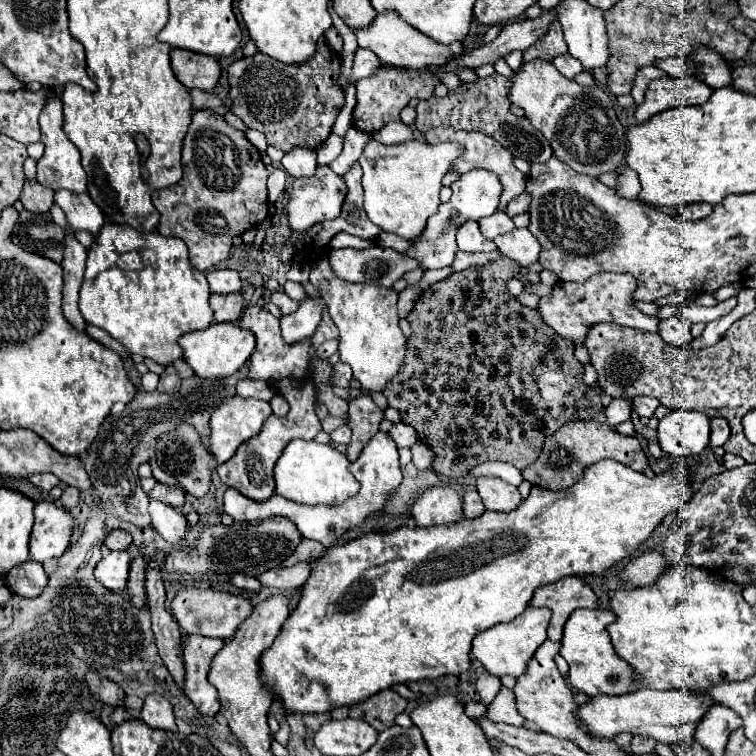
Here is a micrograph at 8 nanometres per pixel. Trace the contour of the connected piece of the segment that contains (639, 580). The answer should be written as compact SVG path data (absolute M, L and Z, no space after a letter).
M646 552L636 560L632 560L620 576L622 580L628 580L630 586L648 586L660 576L664 566L668 566L668 562L664 560L664 554Z

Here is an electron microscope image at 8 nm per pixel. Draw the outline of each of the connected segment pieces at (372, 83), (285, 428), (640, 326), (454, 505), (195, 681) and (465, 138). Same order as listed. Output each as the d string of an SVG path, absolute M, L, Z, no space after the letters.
M382 68L378 74L370 78L362 78L356 82L356 108L352 112L354 126L362 132L378 132L388 122L400 120L400 110L412 100L412 98L428 98L434 94L434 86L438 84L438 78L434 74L420 74L416 70L402 72L400 68Z
M260 306L246 308L238 326L244 330L250 330L256 336L256 350L250 358L248 378L268 380L278 390L278 394L284 396L290 404L290 412L284 418L276 418L276 416L266 418L262 430L256 436L246 440L228 462L216 466L216 472L226 486L232 486L238 492L242 492L244 496L260 502L274 494L272 468L274 468L276 460L280 458L284 446L294 438L312 440L322 430L322 424L314 414L316 386L314 386L312 370L310 370L312 342L308 338L308 340L300 340L296 344L286 344L282 340L282 332L280 332L280 320L276 316L272 316L266 308L260 308Z
M602 272L592 278L588 278L584 284L564 284L558 282L552 290L552 296L542 298L538 312L542 314L544 322L550 324L560 336L570 338L572 344L584 342L584 336L588 328L596 322L612 322L612 324L622 324L622 326L632 326L636 330L644 332L658 332L658 320L652 316L642 314L636 310L632 304L632 292L636 290L636 278L628 274L610 274Z
M436 486L424 490L410 512L418 526L436 526L436 524L452 524L462 520L462 504L460 496L454 488Z
M184 634L182 638L182 660L184 660L184 694L204 716L218 712L218 696L208 686L208 668L218 650L222 650L222 638L206 638L196 634Z
M448 126L432 128L432 130L428 130L424 136L426 136L426 140L432 142L432 144L436 144L436 142L446 142L446 140L456 140L456 142L460 142L460 144L466 146L464 156L462 156L460 160L456 160L454 170L458 170L458 172L462 172L462 174L464 174L464 172L470 172L470 170L476 170L476 168L484 168L484 170L494 172L494 174L500 178L500 184L502 184L502 188L504 188L504 190L502 190L502 200L500 200L498 210L504 212L504 210L506 210L506 204L508 204L512 198L516 198L518 192L524 192L524 188L526 188L524 174L514 168L514 164L512 164L512 154L510 154L504 146L496 144L496 140L492 140L490 136L484 136L482 132L466 132L466 130L456 130L456 128L448 128Z

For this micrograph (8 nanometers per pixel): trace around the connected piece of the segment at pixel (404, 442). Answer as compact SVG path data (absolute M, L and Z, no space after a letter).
M394 424L390 430L388 430L388 436L394 440L394 444L398 448L410 448L418 436L416 436L416 430L408 424Z

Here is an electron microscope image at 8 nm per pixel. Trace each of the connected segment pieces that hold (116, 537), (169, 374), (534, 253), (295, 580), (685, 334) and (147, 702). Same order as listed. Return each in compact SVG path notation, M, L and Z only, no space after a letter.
M110 530L104 544L110 550L126 550L132 544L132 536L126 530Z
M168 366L166 372L160 376L158 390L178 390L180 388L180 376L174 366Z
M514 228L512 232L498 236L496 240L498 250L512 258L518 266L530 266L534 262L538 262L538 254L540 254L540 242L530 234L528 228Z
M298 562L290 568L274 568L274 570L264 572L260 576L260 582L264 584L264 587L296 590L306 582L308 576L310 576L310 564L308 562Z
M676 314L676 316L670 316L666 320L660 320L660 332L662 340L670 346L676 346L676 348L684 348L688 346L688 342L692 340L692 334L690 334L690 320L686 320L684 316Z
M148 694L148 696L144 698L144 706L142 706L140 718L142 718L150 728L176 730L172 706L170 706L170 702L168 702L164 696Z

